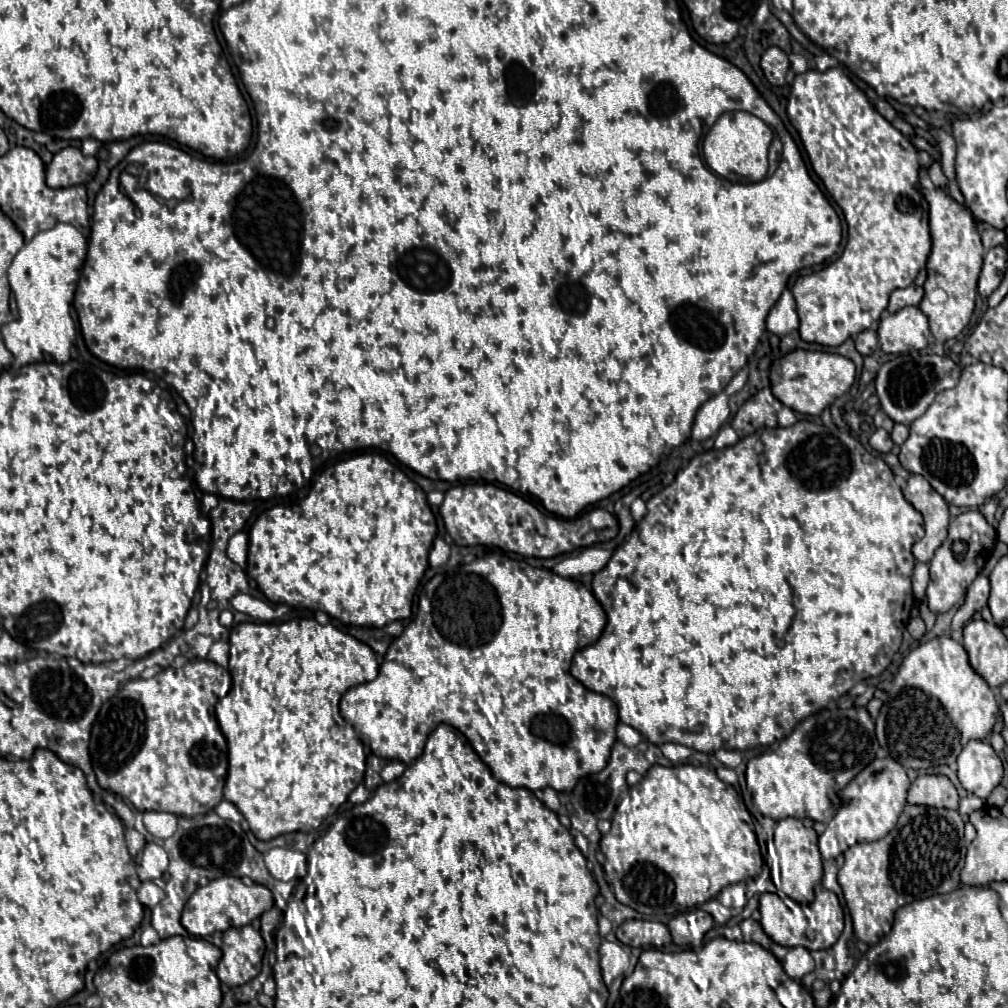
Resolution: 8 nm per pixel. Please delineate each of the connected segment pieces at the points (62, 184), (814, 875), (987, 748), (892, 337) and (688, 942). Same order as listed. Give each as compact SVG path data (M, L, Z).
M62 148L54 154L54 160L46 170L46 184L50 188L66 188L76 184L86 184L94 178L98 170L98 160L94 156L84 156L80 148Z
M784 818L776 822L774 846L777 856L767 856L771 879L776 888L796 902L812 902L814 886L822 880L822 856L818 852L818 834L814 828L806 828L798 818Z
M972 740L958 756L958 778L966 792L988 798L1002 782L1004 766L990 744Z
M916 306L886 314L878 326L878 342L886 354L902 354L928 346L928 318Z
M700 910L680 912L668 922L674 942L683 949L696 949L703 945L706 933L713 927L713 917Z

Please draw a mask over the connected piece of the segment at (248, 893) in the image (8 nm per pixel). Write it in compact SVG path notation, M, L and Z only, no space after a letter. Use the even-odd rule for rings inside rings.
M222 876L218 880L208 882L206 886L200 886L192 894L192 898L186 902L184 912L182 912L182 926L190 934L194 934L198 938L204 938L204 936L210 936L210 934L214 934L218 930L224 932L228 928L246 926L254 918L258 918L266 910L270 910L272 906L274 906L274 898L272 898L272 892L266 886L262 886L262 884L246 886L240 878Z

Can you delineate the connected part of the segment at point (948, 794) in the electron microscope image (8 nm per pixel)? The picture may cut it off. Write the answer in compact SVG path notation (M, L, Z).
M918 776L908 790L908 804L958 810L958 792L946 776Z

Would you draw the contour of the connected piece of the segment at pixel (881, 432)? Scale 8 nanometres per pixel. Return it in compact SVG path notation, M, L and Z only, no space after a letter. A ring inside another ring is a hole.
M878 428L878 430L870 436L870 446L872 446L874 450L878 450L878 452L890 452L892 446L894 446L894 442L892 442L890 434L888 434L884 428Z

